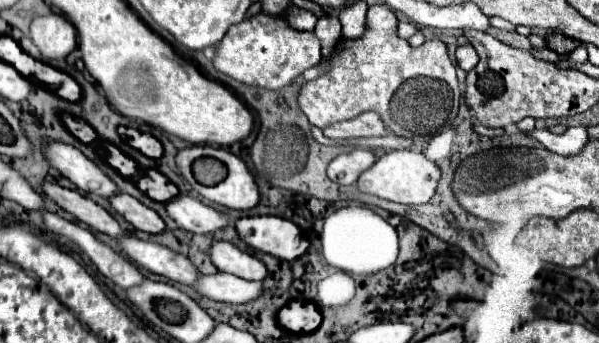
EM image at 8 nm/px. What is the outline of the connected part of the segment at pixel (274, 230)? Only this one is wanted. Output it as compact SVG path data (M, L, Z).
M241 217L237 221L239 237L257 251L283 261L299 259L311 245L309 235L293 221L281 217Z

